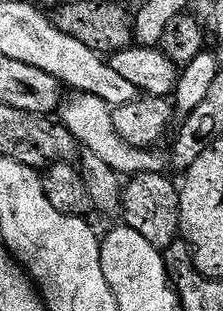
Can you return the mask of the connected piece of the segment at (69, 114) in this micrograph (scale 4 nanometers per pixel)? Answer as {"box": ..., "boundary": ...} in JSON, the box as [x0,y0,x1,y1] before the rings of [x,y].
{"box":[60,93,168,176],"boundary":[[[75,93],[73,97],[74,99],[70,103],[67,101],[61,107],[60,121],[63,126],[68,128],[68,132],[72,132],[72,136],[87,151],[95,153],[96,156],[104,160],[110,168],[121,176],[167,173],[168,158],[167,155],[165,158],[161,154],[161,149],[141,150],[132,144],[124,144],[124,140],[120,140],[120,132],[116,132],[116,124],[112,124],[114,112],[108,103],[91,94]]]}

